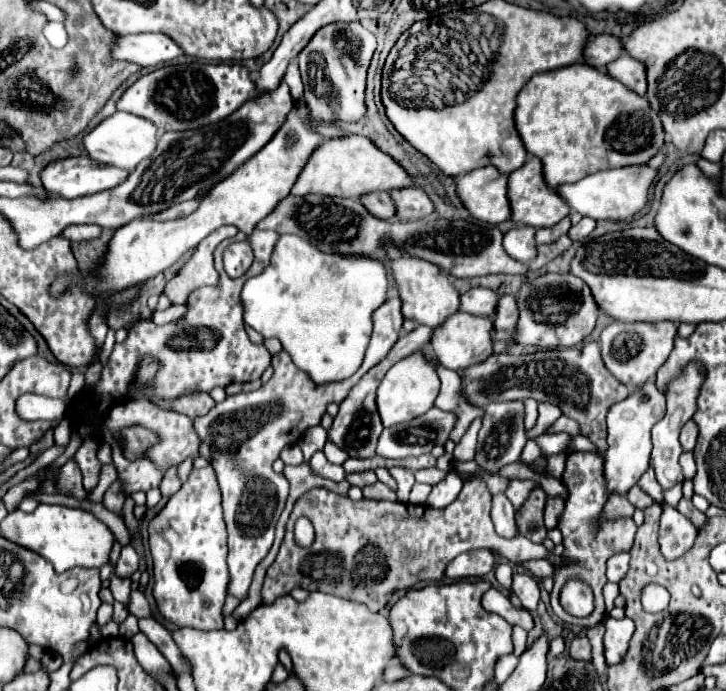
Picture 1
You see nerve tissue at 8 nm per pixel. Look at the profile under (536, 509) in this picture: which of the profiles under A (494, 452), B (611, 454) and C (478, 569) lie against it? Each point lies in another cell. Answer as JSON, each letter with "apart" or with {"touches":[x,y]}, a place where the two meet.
{"A":"apart","B":"apart","C":"apart"}

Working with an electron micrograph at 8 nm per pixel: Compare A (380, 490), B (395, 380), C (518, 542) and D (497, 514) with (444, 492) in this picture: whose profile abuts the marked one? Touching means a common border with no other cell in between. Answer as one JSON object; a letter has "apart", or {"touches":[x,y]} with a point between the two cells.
{"A":"apart","B":"apart","C":{"touches":[450,503]},"D":"apart"}

